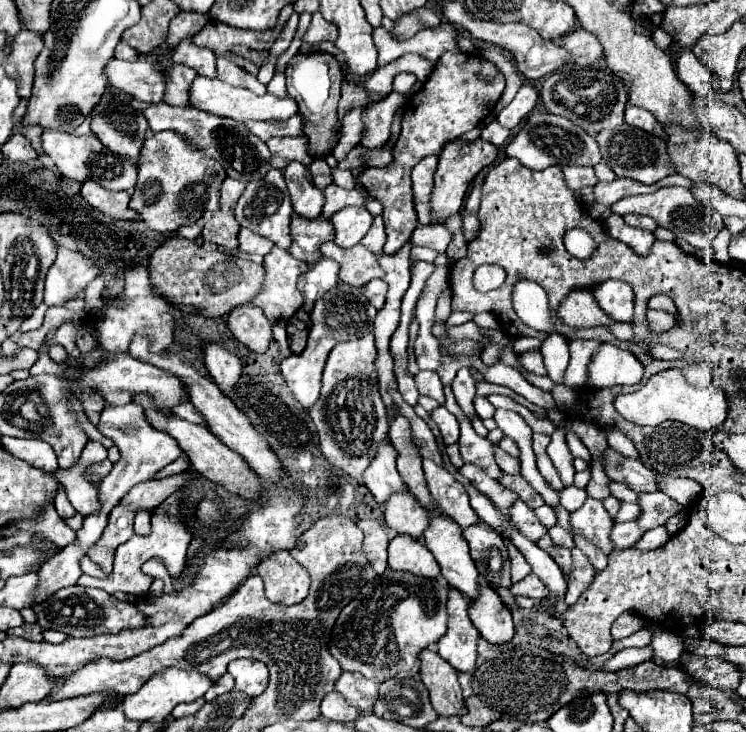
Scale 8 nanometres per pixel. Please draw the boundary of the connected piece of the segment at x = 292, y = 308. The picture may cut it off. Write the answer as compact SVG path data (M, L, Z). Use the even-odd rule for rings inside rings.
M274 246L270 254L264 256L264 270L264 288L252 304L262 308L268 320L290 320L304 304L296 280L308 270L308 264L292 258L288 250Z

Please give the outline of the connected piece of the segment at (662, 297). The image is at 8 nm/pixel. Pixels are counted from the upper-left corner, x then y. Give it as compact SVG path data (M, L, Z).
M656 294L653 296L648 302L649 309L655 310L666 310L670 312L670 314L674 314L675 318L678 316L676 314L676 306L670 298L670 296L666 296L666 294Z

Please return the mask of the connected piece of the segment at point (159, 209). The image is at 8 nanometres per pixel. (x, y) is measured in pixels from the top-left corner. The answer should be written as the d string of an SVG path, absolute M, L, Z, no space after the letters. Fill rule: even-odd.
M174 130L158 132L144 142L138 162L138 184L130 208L140 214L148 228L156 232L176 232L184 224L194 224L206 210L218 210L224 178L224 166L190 144L182 134Z

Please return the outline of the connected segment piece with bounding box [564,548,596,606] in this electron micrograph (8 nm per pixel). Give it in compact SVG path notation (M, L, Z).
M572 548L572 558L574 558L574 576L568 580L568 592L566 592L566 598L564 602L568 606L576 604L576 600L582 596L582 592L594 582L594 576L596 576L596 570L594 566L590 564L590 560L582 554L582 550L578 548Z

